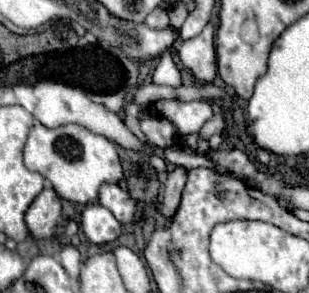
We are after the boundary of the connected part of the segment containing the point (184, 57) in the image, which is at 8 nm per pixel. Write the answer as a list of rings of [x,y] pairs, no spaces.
[[[207,26],[199,36],[181,42],[179,58],[183,66],[187,66],[195,80],[201,84],[209,84],[217,76],[215,64],[215,44],[213,44],[213,26]]]

